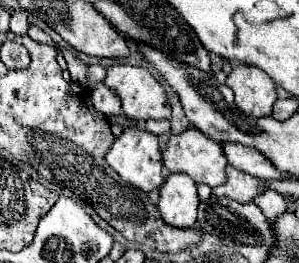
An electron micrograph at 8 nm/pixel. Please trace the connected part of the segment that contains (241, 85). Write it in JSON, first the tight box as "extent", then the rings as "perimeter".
{"extent":[225,65,277,117],"perimeter":[[[237,65],[229,75],[225,85],[235,93],[235,105],[251,117],[271,115],[273,103],[277,99],[275,83],[261,69],[253,65]]]}

